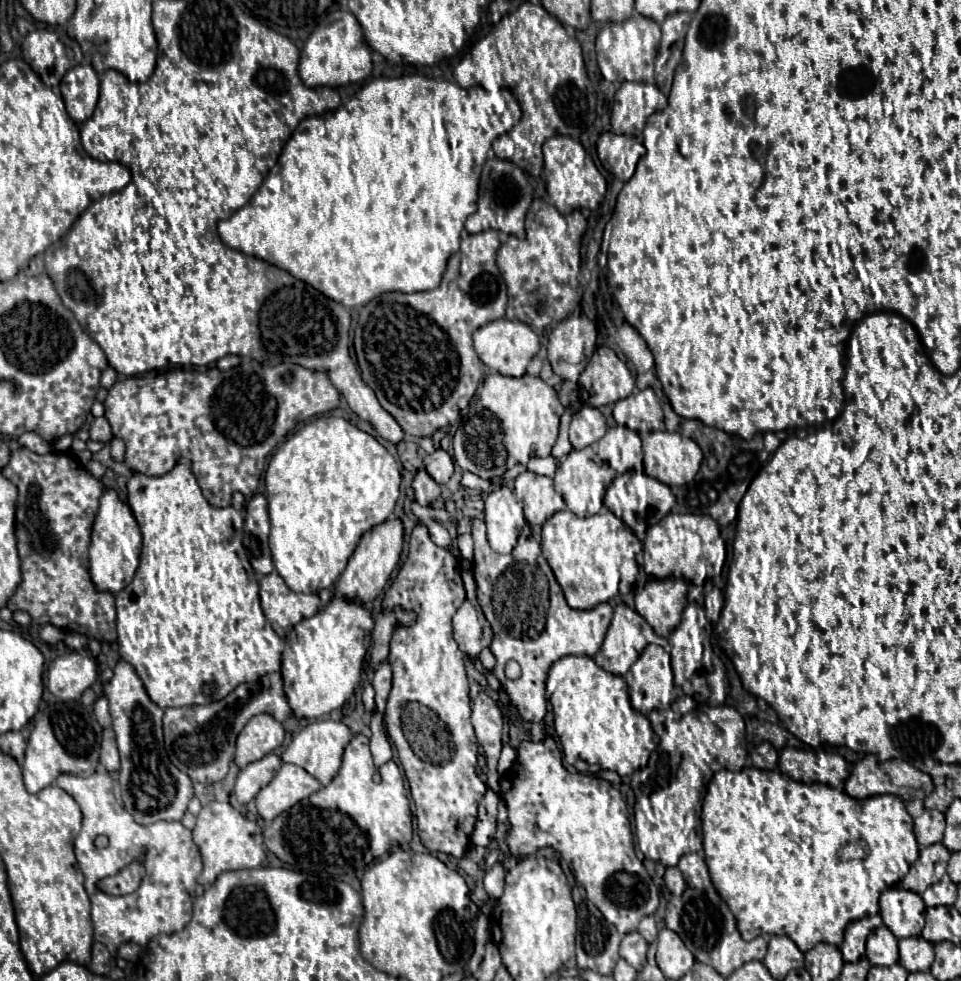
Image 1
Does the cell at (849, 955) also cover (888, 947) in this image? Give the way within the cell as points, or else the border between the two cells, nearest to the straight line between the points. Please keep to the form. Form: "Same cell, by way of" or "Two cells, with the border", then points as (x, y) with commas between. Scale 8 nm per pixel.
Two cells, with the border (865, 956), (866, 943), (868, 937), (872, 934), (873, 931), (875, 931), (876, 929), (878, 929), (878, 927), (881, 927), (884, 924)

